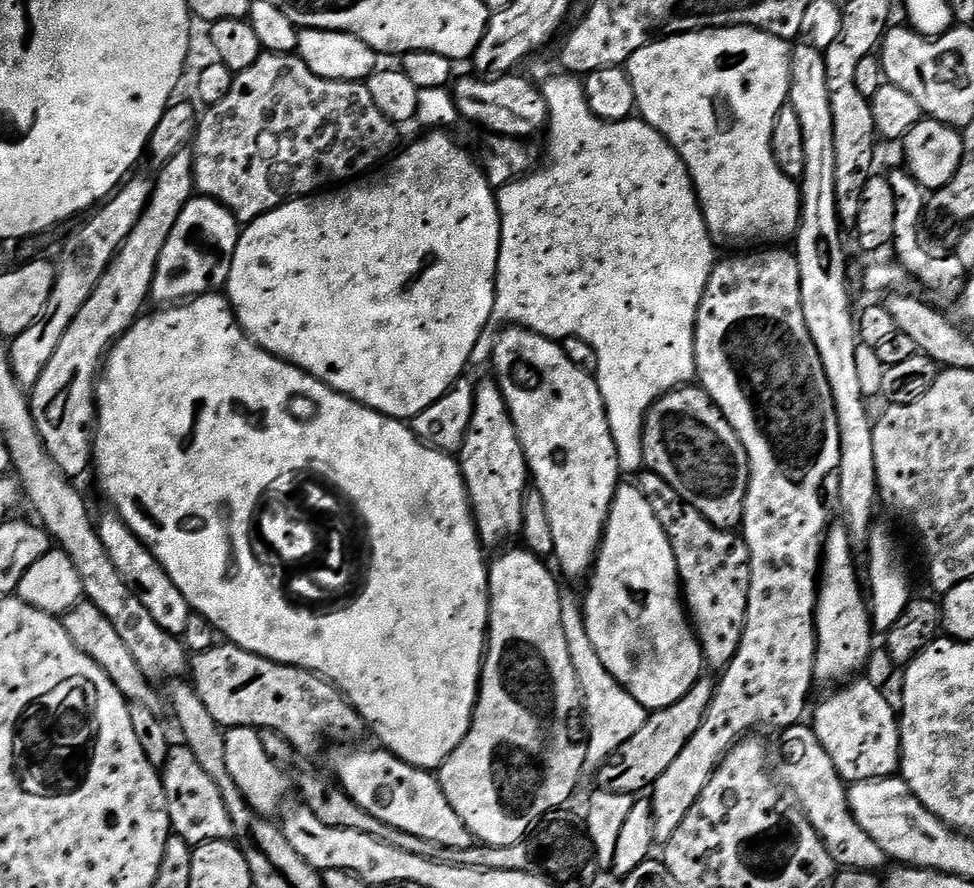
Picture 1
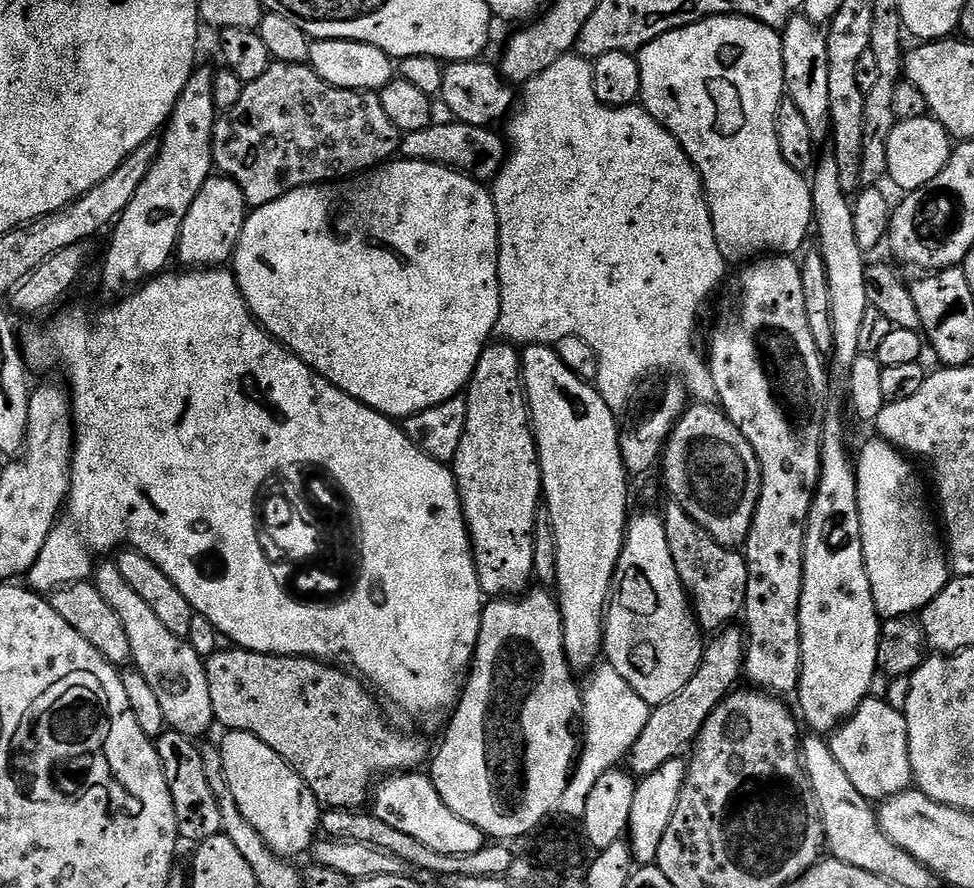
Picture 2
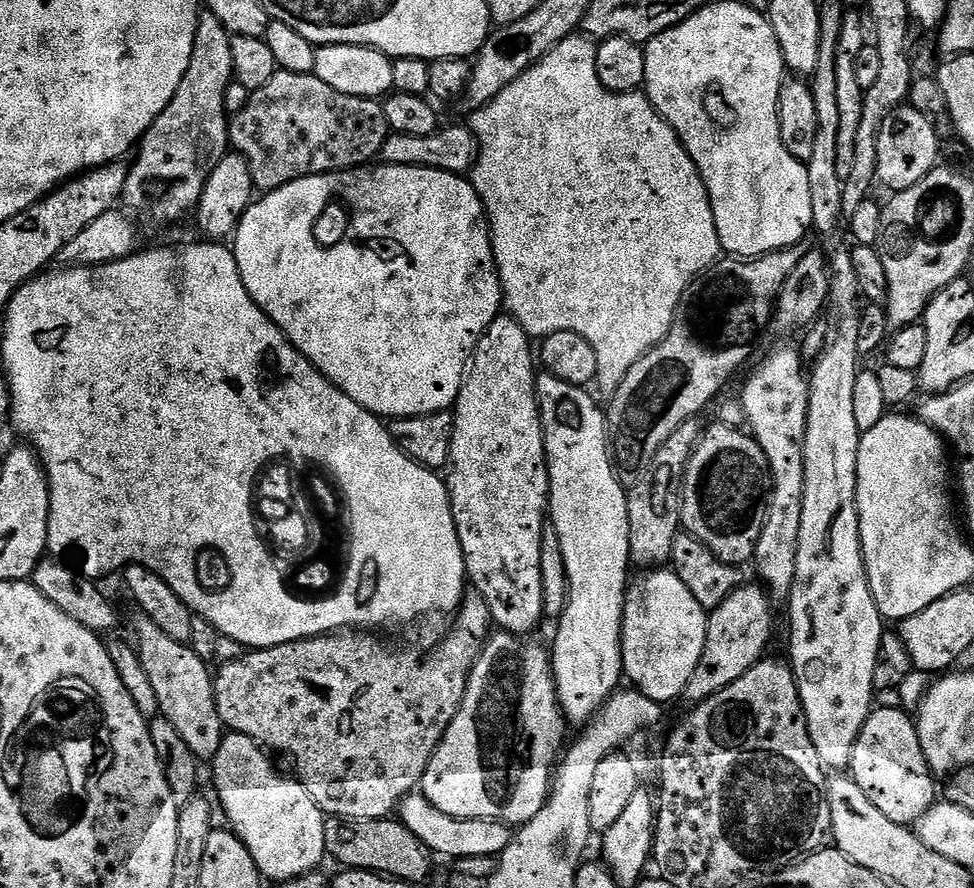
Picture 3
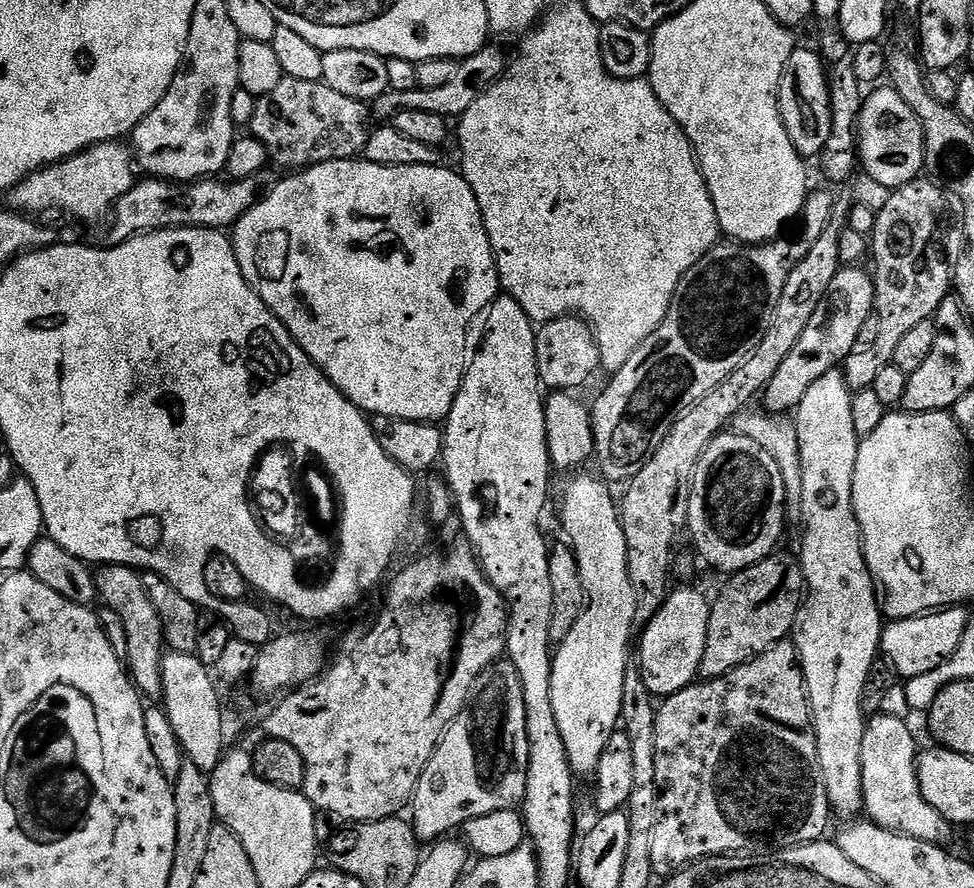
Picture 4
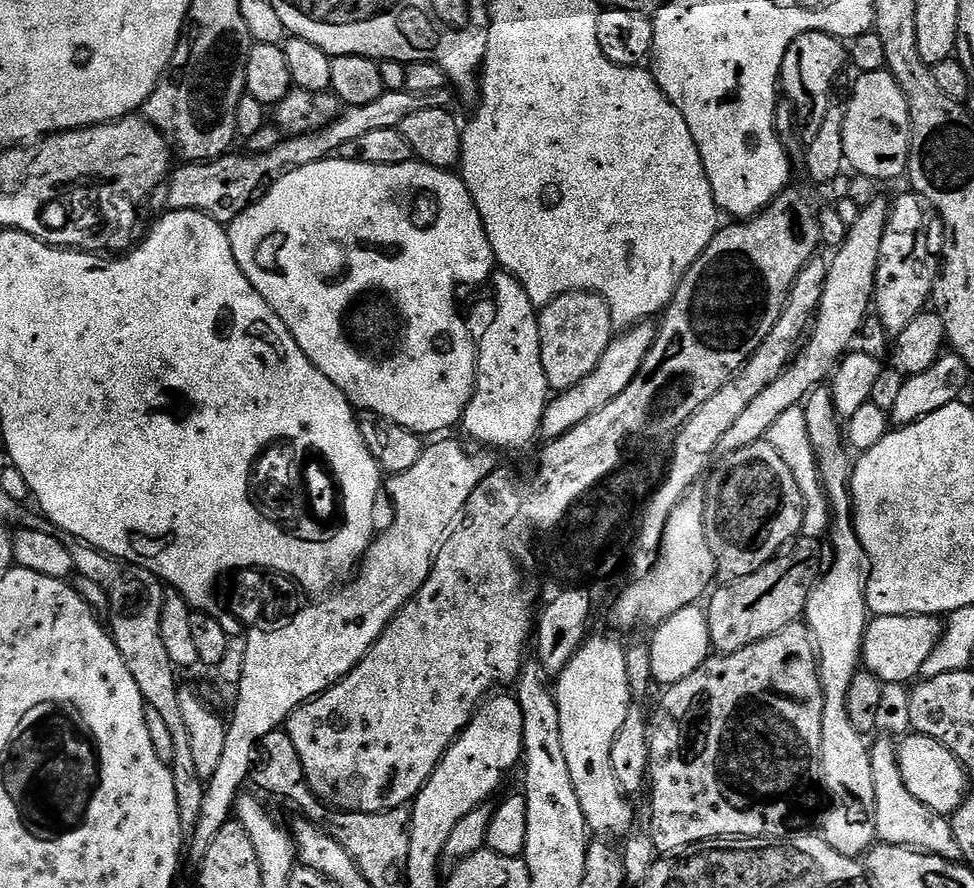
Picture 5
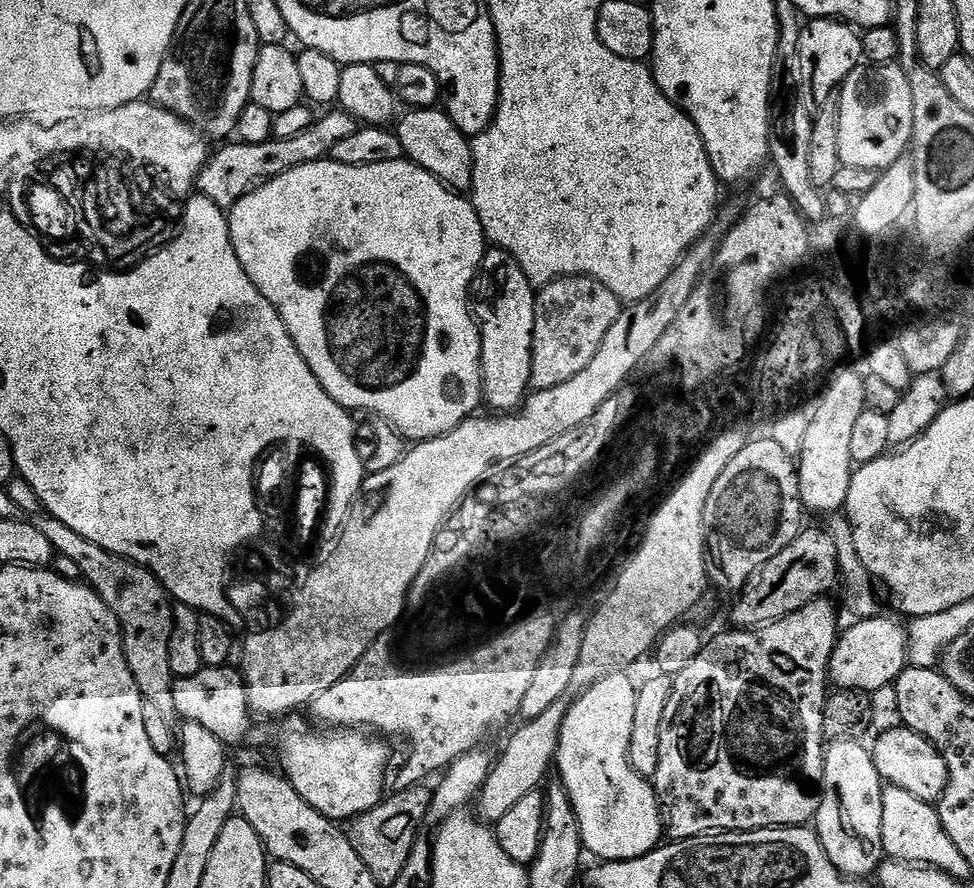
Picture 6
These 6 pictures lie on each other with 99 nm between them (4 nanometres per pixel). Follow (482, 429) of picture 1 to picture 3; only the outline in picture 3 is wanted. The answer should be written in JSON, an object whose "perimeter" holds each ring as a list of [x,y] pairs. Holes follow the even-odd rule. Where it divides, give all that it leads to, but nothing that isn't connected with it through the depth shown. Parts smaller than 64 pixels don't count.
{"perimeter":[[[501,314],[496,317],[494,322],[490,322],[490,326],[482,334],[482,338],[472,354],[470,367],[464,377],[464,385],[454,405],[452,417],[454,434],[450,442],[450,458],[446,469],[448,497],[454,514],[454,526],[458,530],[458,542],[462,546],[467,579],[470,581],[471,587],[479,592],[482,598],[486,598],[493,621],[497,625],[500,624],[499,627],[503,631],[513,632],[515,636],[522,637],[532,634],[544,616],[544,580],[546,581],[546,565],[542,552],[544,550],[544,525],[548,512],[548,455],[544,449],[544,427],[540,421],[540,402],[536,398],[538,364],[534,359],[534,344],[533,348],[532,344],[533,341],[526,334],[526,330],[522,330],[522,326],[511,316]]]}

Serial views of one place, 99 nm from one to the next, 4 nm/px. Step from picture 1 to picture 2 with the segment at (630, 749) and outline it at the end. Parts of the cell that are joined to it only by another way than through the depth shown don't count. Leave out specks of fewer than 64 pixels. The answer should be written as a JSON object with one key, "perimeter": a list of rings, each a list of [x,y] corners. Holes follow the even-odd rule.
{"perimeter":[[[729,626],[713,635],[704,649],[704,661],[698,666],[694,678],[682,686],[682,690],[672,700],[657,704],[652,708],[646,722],[646,730],[638,734],[631,752],[626,757],[626,764],[637,777],[649,776],[654,770],[666,766],[666,762],[677,759],[684,747],[695,741],[702,730],[706,718],[737,687],[736,679],[741,679],[744,670],[744,650],[746,636],[736,626]],[[736,684],[736,685],[735,685]],[[688,744],[688,745],[687,745]],[[629,764],[629,765],[628,765]]]}

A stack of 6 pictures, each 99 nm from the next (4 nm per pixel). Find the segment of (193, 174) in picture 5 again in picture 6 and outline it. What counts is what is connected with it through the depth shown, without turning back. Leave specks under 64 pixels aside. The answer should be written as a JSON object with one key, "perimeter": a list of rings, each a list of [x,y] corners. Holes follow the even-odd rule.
{"perimeter":[[[328,110],[325,112],[328,112],[325,114],[325,116],[321,115],[315,123],[311,125],[311,127],[307,128],[302,132],[302,134],[298,134],[294,138],[282,138],[281,140],[278,139],[270,139],[267,140],[266,142],[258,142],[257,144],[246,144],[243,142],[235,142],[236,144],[228,144],[225,143],[223,146],[225,148],[220,148],[211,153],[208,157],[208,161],[205,162],[205,164],[202,166],[202,170],[199,172],[199,174],[196,175],[196,179],[194,181],[194,188],[197,193],[201,196],[205,196],[206,198],[210,198],[210,202],[214,202],[219,208],[225,209],[225,210],[231,210],[236,203],[238,203],[244,195],[247,194],[247,192],[252,191],[253,188],[259,188],[261,184],[264,183],[266,180],[273,180],[274,177],[276,176],[281,176],[282,173],[284,173],[286,170],[294,170],[298,166],[306,166],[307,164],[313,164],[314,162],[318,162],[319,160],[331,157],[332,151],[334,150],[334,146],[339,146],[340,143],[344,141],[345,138],[350,138],[350,134],[354,134],[356,132],[356,129],[358,127],[358,121],[355,120],[354,117],[351,116],[350,113],[351,111],[348,110],[340,110],[344,112],[332,112],[336,110]]]}

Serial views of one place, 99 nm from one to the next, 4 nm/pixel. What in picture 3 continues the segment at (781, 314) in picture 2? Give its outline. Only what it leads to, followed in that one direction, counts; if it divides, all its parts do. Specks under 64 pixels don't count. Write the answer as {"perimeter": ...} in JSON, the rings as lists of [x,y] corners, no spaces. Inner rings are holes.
{"perimeter":[[[780,344],[769,350],[768,357],[749,374],[744,389],[738,393],[747,427],[762,446],[772,475],[772,494],[768,497],[768,513],[756,547],[754,565],[760,571],[759,579],[773,593],[787,593],[796,578],[796,551],[804,501],[804,443],[810,379],[804,363],[806,360],[799,347]]]}

